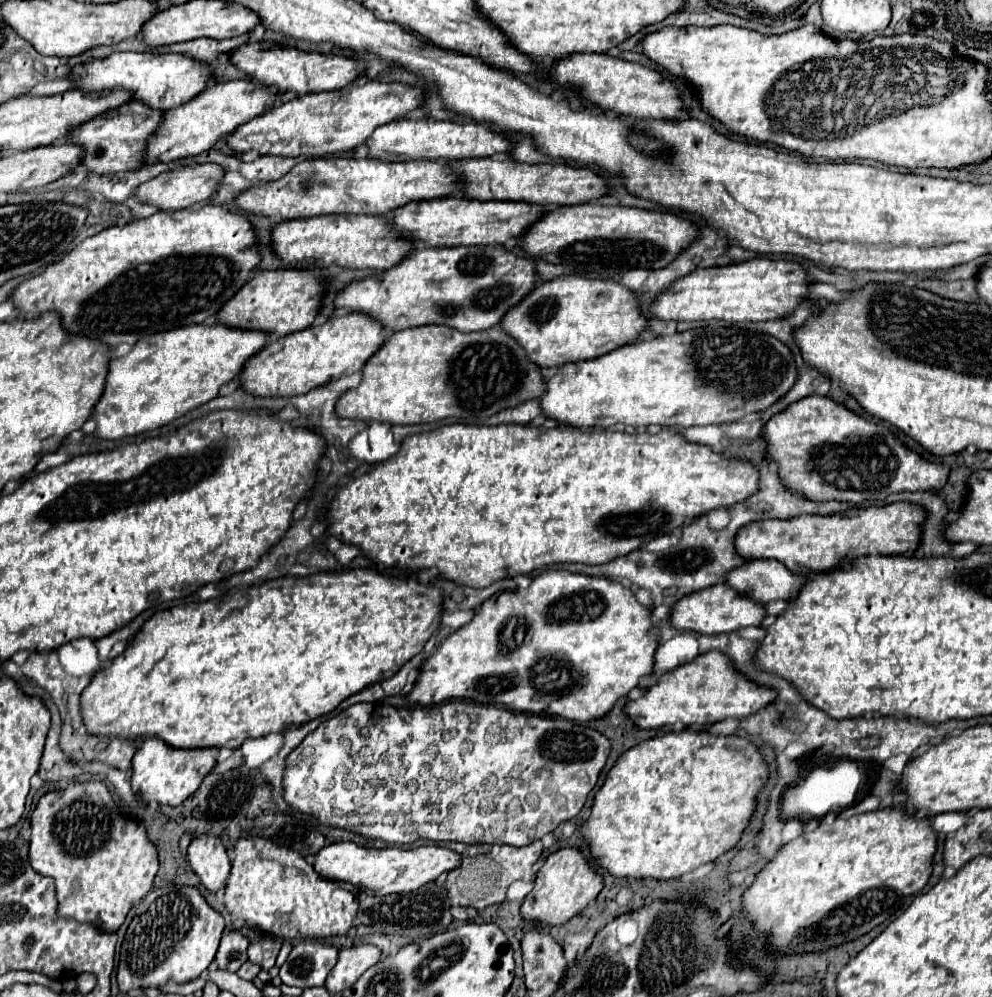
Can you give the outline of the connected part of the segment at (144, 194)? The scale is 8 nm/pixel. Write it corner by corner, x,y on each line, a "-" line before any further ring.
218,164
180,166
180,168
174,168
174,170
162,172
156,178
140,184
134,192
134,198
144,202
144,204
150,204
158,210
182,210
182,208
188,208
196,202
208,200
216,192
216,186
218,186
222,176
224,176
224,170

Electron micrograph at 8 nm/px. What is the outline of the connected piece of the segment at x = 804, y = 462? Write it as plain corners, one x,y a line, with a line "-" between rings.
808,396
790,404
786,410
774,414
762,428
760,438
766,442
766,460
778,466
778,476
784,488
800,494
802,498
824,502
840,500
858,504
864,500
884,500
894,492
924,492
938,490
948,480
948,466
932,464
906,448
894,434
890,436
878,424
866,422
862,416
846,410
828,396

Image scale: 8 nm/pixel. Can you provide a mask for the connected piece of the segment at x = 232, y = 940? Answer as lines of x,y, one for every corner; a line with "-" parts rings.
234,930
228,932
222,938
220,948
218,948
218,954
216,954
218,968
236,972
248,960
246,948
248,948
248,940
240,932
234,932

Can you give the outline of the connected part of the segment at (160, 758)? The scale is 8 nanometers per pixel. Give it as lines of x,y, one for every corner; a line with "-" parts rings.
144,738
144,744
136,750
132,760
132,776
130,784
136,796
142,798
144,804
156,802
166,806
180,806
192,792
198,790
204,776
214,768
218,750
202,748
202,750
180,750
168,746
160,738

